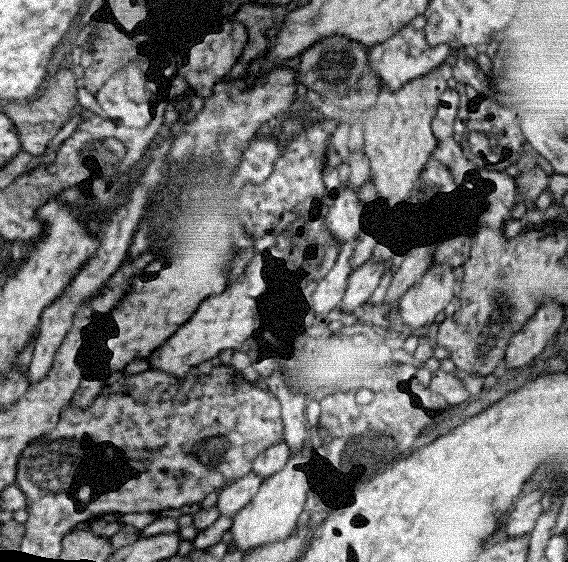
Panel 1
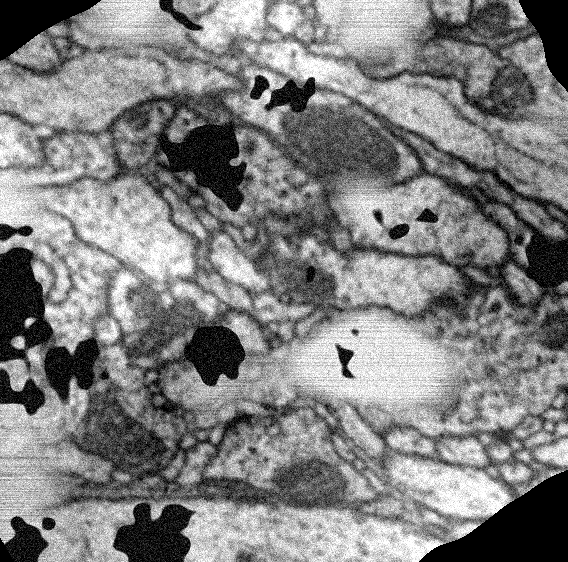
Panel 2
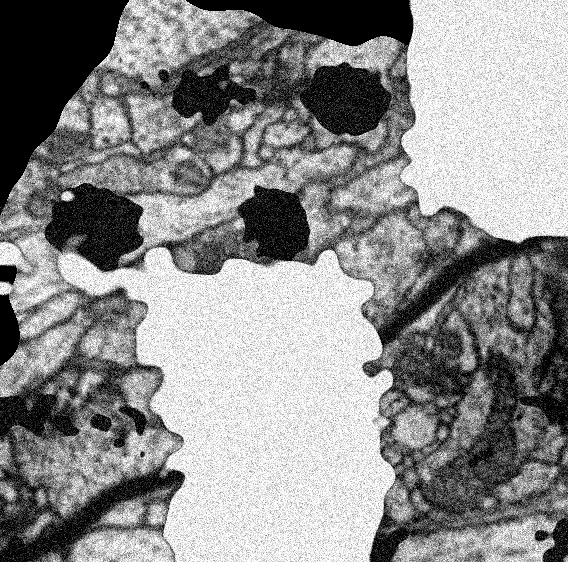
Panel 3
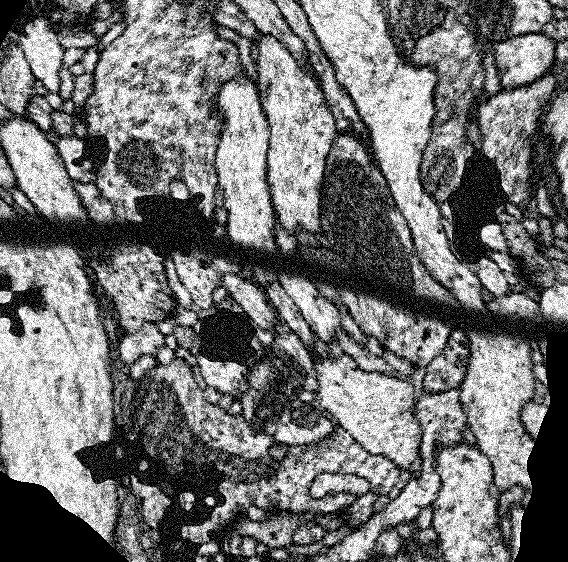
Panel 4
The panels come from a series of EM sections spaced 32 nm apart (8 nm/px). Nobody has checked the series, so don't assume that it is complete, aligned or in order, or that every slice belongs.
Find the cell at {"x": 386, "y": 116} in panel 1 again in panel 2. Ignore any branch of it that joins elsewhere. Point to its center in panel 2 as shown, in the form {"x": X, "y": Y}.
{"x": 127, "y": 215}

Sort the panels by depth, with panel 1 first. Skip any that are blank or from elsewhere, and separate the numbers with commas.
1, 2, 4, 3

